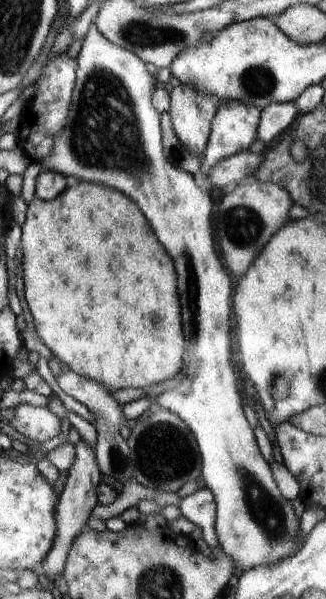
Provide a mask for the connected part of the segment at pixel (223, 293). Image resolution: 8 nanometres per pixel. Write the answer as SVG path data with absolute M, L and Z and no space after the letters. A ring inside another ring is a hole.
M94 23L89 27L81 52L75 61L78 66L76 83L65 128L54 140L52 153L47 160L41 162L41 166L65 177L73 175L80 180L97 181L125 193L143 211L157 239L175 263L183 315L185 352L182 370L185 376L174 389L159 395L156 404L177 415L193 433L202 458L201 480L215 497L216 539L220 549L225 555L229 555L233 563L233 576L239 579L243 571L251 567L273 565L277 561L293 557L293 553L298 553L302 530L299 504L285 499L277 488L270 465L258 447L254 429L250 427L244 415L237 390L236 373L231 362L233 338L229 335L233 321L230 300L234 278L223 268L223 262L213 242L212 198L210 193L203 193L195 185L193 176L177 168L164 157L160 114L152 103L152 94L158 85L146 69L146 64L131 51L110 43L96 29Z

